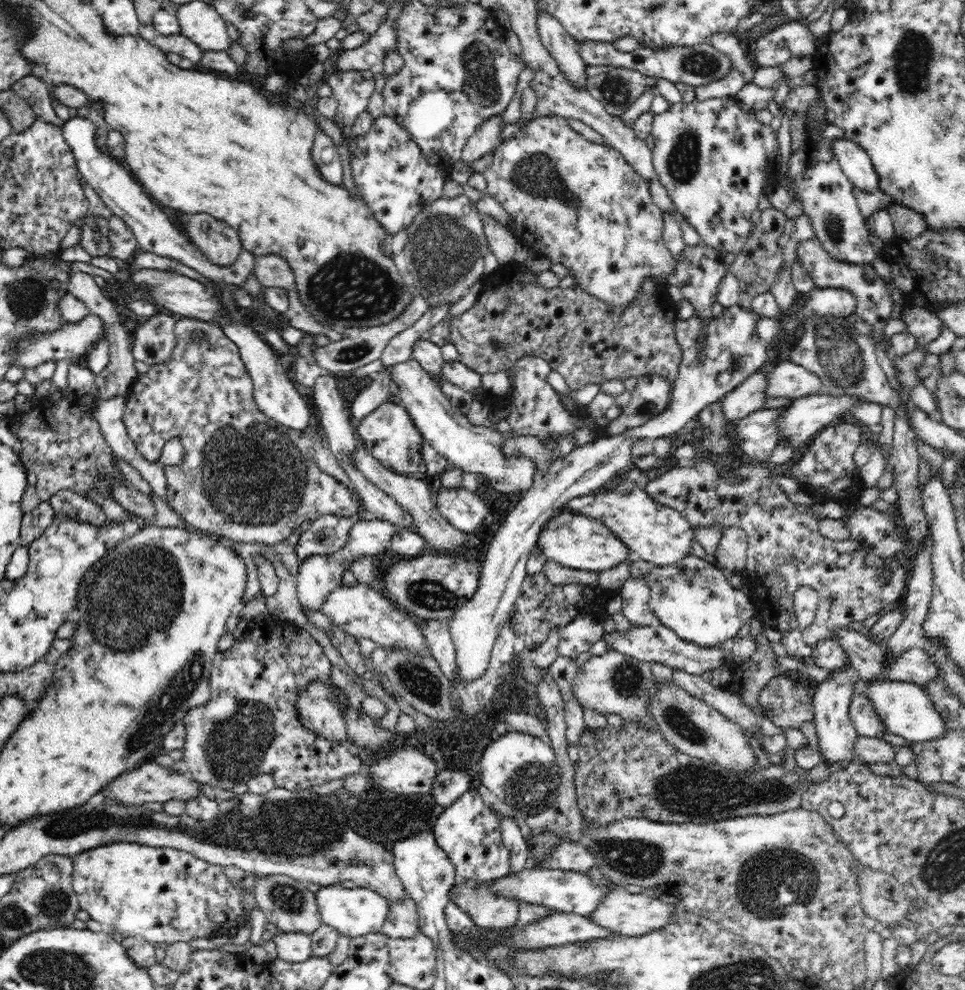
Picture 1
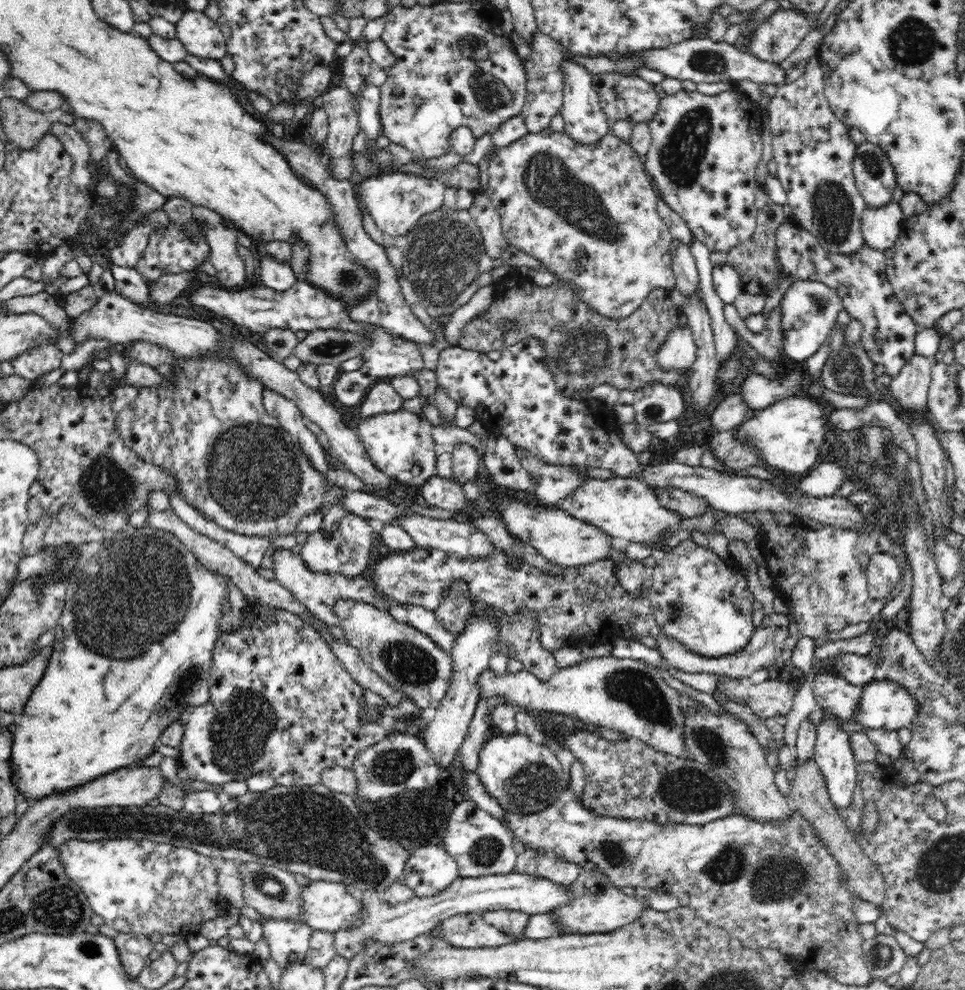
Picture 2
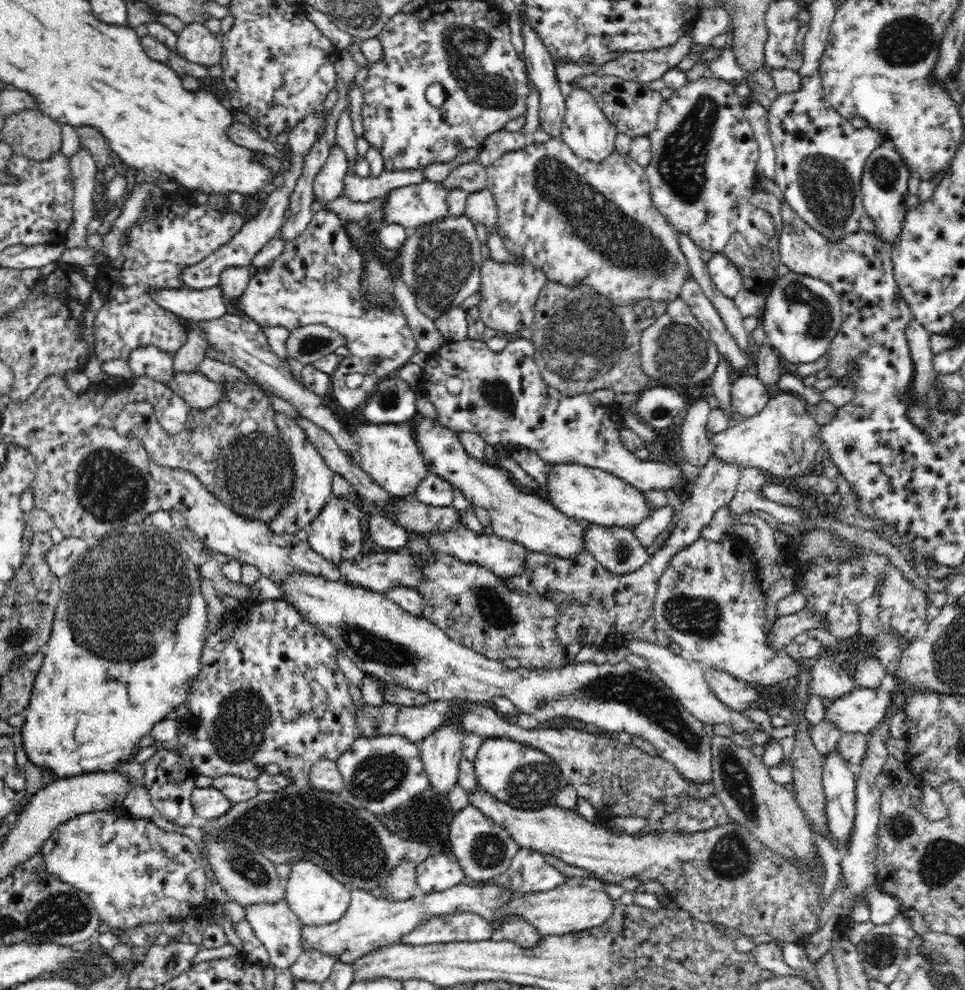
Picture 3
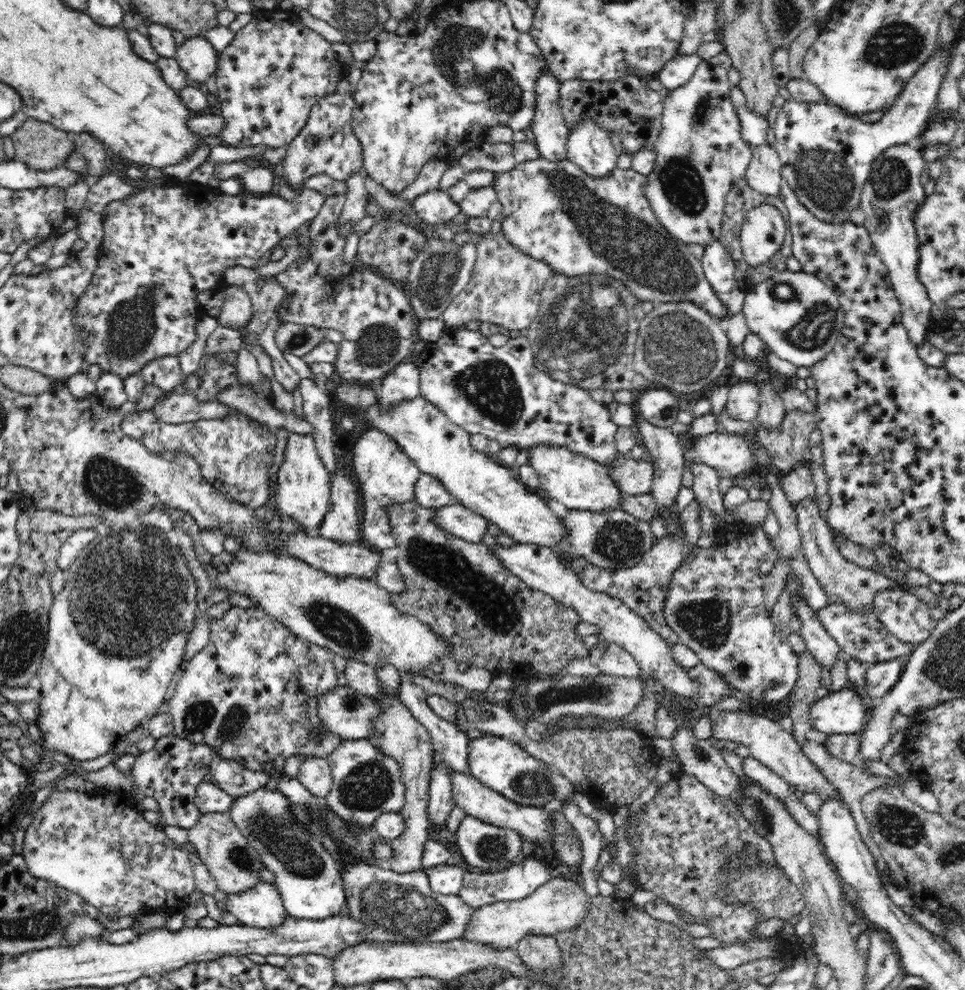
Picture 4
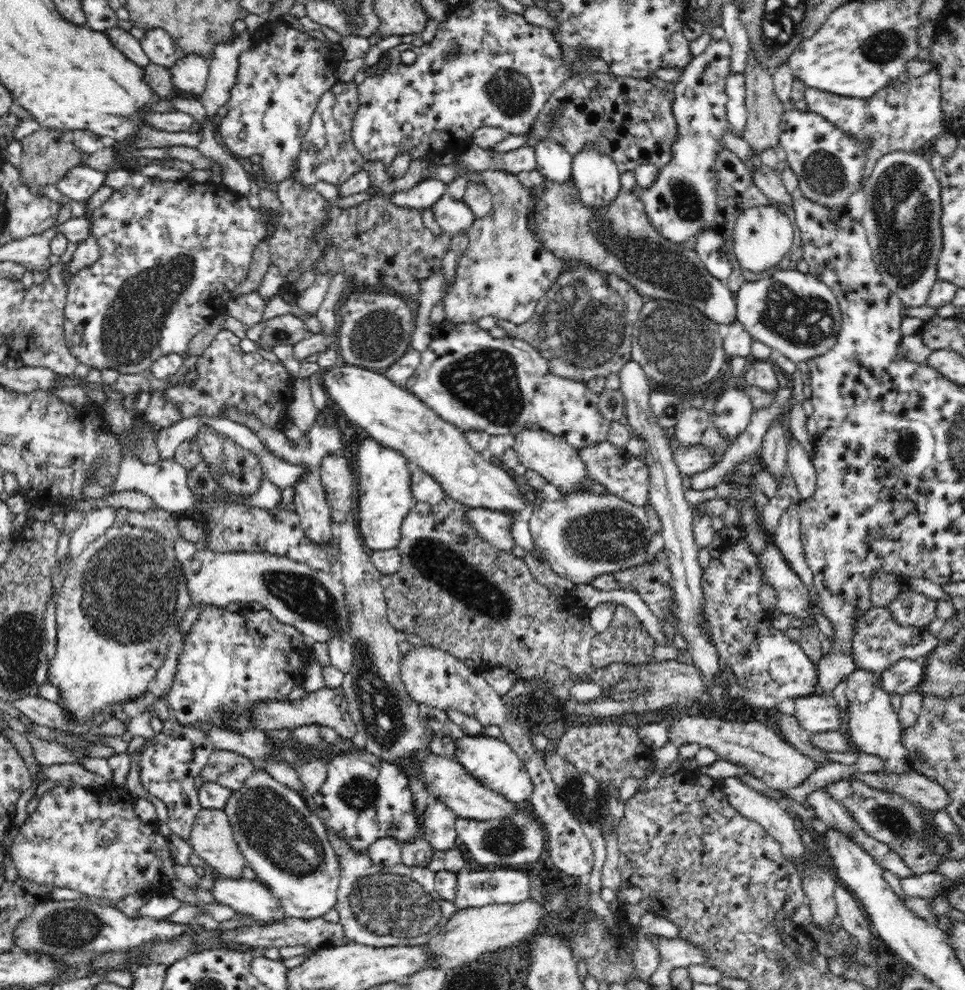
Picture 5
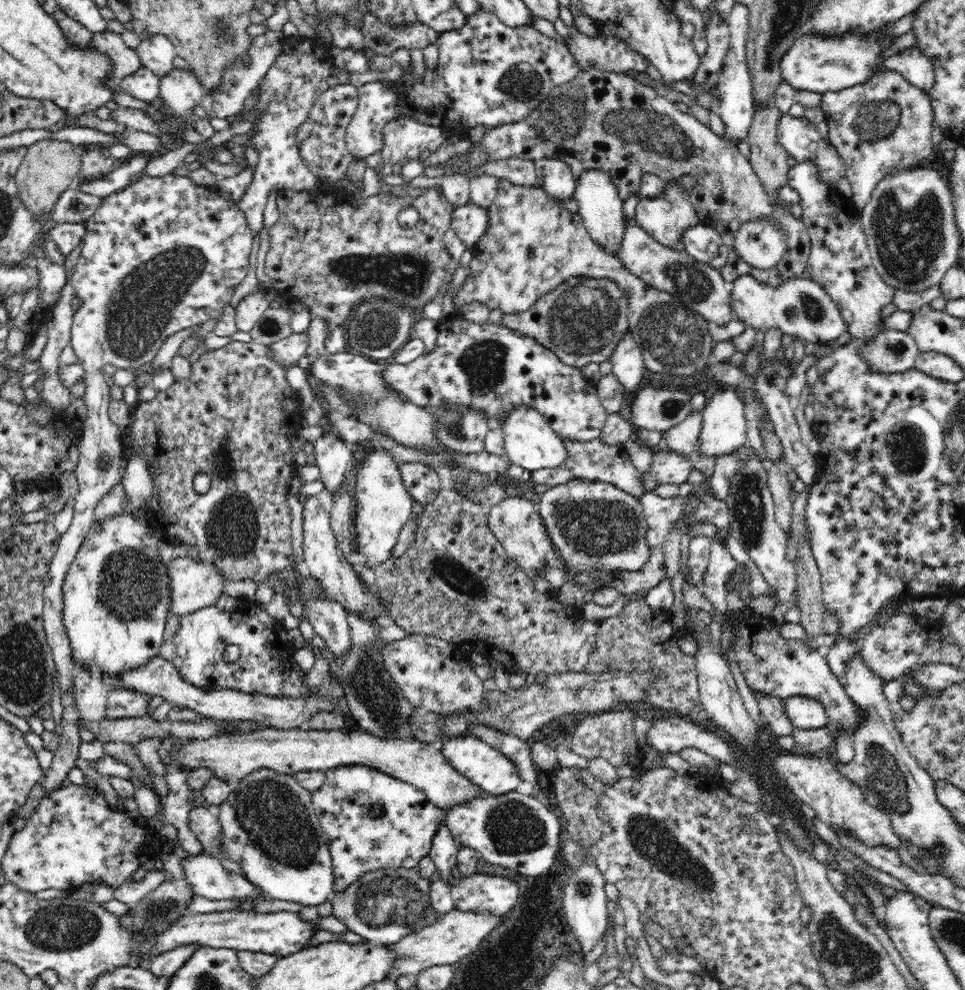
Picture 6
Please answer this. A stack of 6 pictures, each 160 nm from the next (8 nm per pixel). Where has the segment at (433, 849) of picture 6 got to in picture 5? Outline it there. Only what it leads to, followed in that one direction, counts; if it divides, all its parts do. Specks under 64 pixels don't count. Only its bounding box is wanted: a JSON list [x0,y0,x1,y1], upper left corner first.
[422,797,458,850]

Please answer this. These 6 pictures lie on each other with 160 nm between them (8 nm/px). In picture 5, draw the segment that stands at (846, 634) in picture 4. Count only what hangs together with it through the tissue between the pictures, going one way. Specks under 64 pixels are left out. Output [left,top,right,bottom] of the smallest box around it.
[850,604,936,674]

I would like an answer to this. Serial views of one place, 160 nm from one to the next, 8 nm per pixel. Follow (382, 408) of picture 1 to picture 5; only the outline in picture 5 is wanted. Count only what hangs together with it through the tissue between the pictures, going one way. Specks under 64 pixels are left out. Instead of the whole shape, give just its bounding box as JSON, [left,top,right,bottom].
[356,437,417,549]

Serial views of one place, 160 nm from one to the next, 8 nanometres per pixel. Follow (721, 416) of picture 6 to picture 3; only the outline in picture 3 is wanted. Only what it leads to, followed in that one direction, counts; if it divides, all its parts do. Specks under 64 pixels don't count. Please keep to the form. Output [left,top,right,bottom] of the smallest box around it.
[731,375,770,418]

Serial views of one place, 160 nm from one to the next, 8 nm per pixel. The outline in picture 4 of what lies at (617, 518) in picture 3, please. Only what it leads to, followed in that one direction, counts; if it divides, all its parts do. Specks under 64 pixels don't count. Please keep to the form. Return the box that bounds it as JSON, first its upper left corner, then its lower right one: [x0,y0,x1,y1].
[530,446,626,512]

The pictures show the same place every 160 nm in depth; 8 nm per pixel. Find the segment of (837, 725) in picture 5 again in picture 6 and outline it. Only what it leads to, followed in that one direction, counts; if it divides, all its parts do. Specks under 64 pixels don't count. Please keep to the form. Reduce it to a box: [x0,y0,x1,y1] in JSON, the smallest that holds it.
[784,696,827,730]

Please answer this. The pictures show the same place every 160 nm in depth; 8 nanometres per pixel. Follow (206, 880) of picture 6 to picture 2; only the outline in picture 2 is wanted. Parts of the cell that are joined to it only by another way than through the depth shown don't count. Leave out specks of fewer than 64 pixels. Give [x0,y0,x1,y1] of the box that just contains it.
[263,919,313,969]

